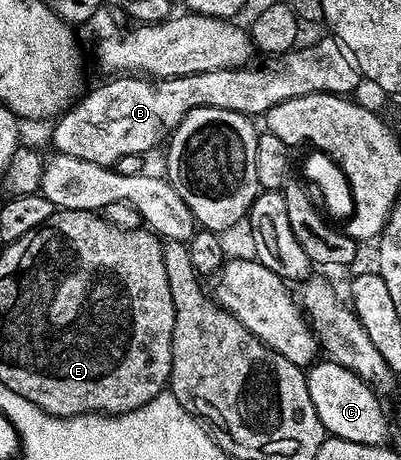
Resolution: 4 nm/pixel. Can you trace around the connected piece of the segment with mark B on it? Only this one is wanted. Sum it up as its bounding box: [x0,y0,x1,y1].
[51,34,364,168]

